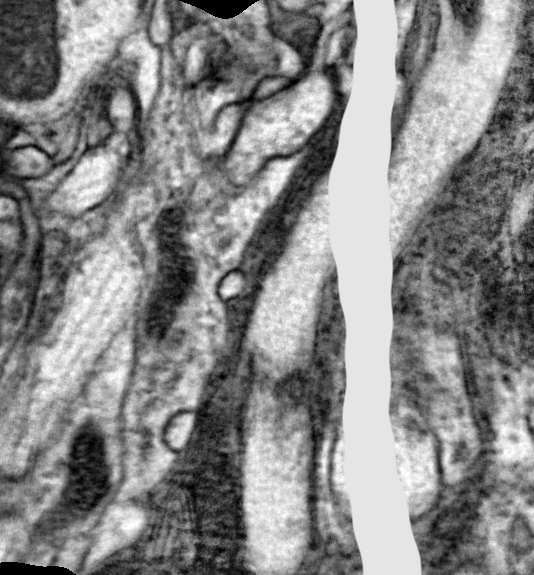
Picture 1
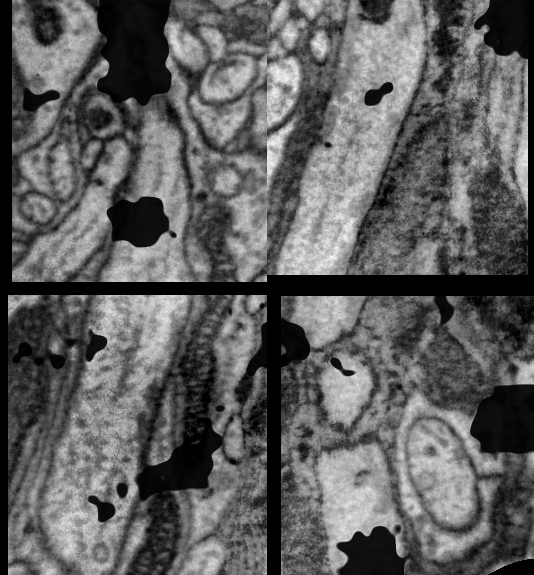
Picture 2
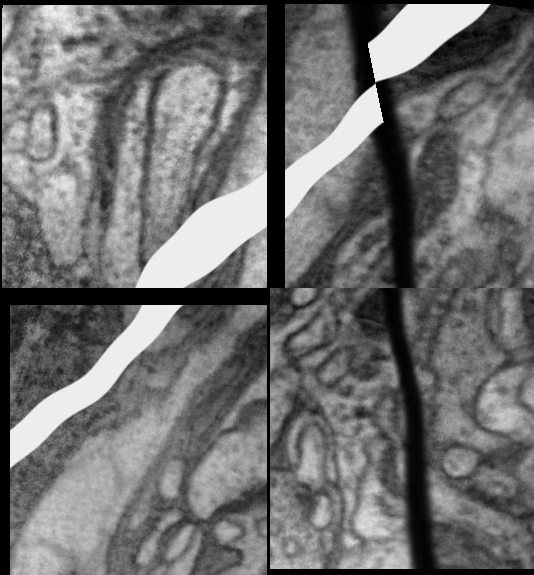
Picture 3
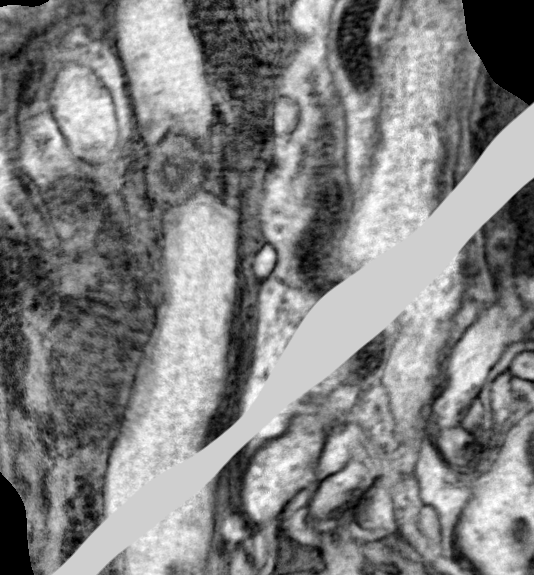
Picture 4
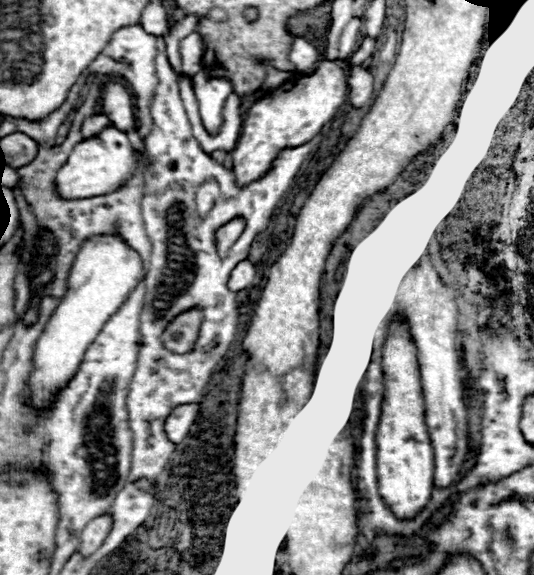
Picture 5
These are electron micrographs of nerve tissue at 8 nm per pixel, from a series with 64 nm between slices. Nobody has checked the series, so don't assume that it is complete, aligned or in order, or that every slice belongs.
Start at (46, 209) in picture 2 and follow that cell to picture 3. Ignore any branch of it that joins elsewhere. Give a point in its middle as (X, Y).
(458, 461)

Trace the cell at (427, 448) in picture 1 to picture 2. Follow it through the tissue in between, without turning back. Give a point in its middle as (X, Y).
(447, 479)

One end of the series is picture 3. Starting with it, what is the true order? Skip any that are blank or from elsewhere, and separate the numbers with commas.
3, 5, 1, 4, 2

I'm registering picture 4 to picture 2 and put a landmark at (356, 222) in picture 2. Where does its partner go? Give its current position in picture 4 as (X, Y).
(160, 328)

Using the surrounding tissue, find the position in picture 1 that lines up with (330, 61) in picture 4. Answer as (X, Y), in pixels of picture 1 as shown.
(115, 476)

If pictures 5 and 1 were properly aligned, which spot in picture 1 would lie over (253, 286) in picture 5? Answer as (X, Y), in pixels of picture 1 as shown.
(247, 295)

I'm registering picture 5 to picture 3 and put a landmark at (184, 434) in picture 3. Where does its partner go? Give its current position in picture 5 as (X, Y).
(347, 136)

